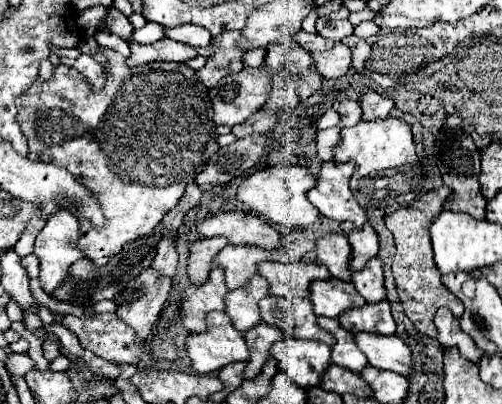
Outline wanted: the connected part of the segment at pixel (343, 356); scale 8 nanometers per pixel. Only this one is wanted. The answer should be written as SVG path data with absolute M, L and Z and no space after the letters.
M317 317L317 323L337 339L335 347L331 347L331 361L341 365L341 367L347 367L351 371L359 371L361 373L367 367L367 359L365 359L365 355L361 355L361 349L357 347L353 333L343 329L337 323L337 319Z

